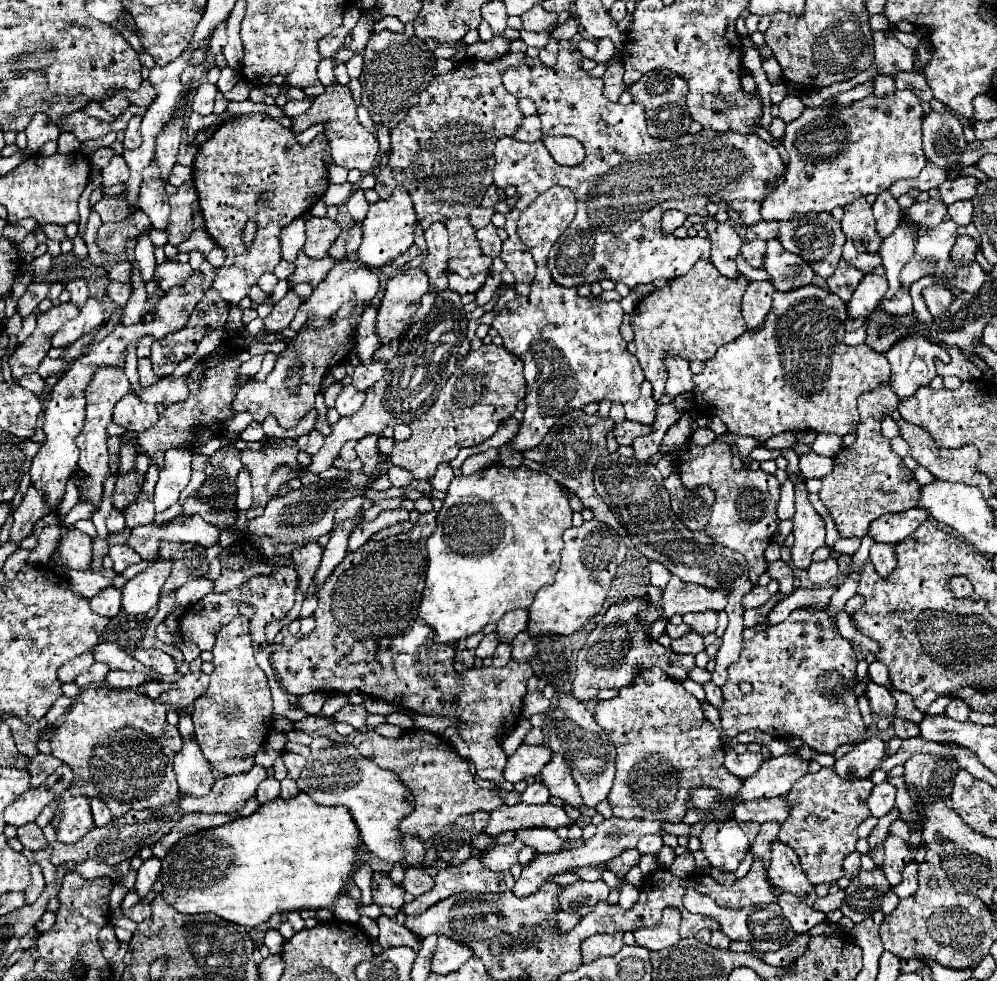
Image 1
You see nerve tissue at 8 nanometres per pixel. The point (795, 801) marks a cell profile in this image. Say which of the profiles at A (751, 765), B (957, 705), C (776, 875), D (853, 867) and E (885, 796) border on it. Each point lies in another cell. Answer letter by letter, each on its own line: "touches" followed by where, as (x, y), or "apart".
A: apart
B: apart
C: touches (799, 861)
D: touches (844, 860)
E: touches (866, 801)

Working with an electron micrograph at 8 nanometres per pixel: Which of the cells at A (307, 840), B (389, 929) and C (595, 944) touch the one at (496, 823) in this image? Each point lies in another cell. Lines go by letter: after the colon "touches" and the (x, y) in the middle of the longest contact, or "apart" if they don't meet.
A: apart
B: apart
C: apart

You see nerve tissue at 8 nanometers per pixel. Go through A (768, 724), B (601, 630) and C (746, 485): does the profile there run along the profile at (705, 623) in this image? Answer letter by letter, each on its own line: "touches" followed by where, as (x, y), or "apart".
A: apart
B: touches (697, 633)
C: apart

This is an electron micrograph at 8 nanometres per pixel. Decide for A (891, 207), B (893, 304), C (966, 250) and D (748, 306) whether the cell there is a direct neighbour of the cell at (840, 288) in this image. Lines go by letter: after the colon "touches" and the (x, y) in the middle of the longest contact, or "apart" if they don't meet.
A: apart
B: apart
C: apart
D: apart

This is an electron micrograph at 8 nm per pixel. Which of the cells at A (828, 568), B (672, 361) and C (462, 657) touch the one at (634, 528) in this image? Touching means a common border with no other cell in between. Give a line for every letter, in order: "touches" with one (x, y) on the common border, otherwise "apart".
A: apart
B: apart
C: apart

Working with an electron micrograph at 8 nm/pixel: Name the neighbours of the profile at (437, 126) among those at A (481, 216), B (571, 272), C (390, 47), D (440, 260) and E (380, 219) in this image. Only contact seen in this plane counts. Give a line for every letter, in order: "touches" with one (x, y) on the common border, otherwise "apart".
A: touches (469, 219)
B: touches (502, 80)
C: touches (412, 105)
D: touches (448, 246)
E: touches (410, 199)

